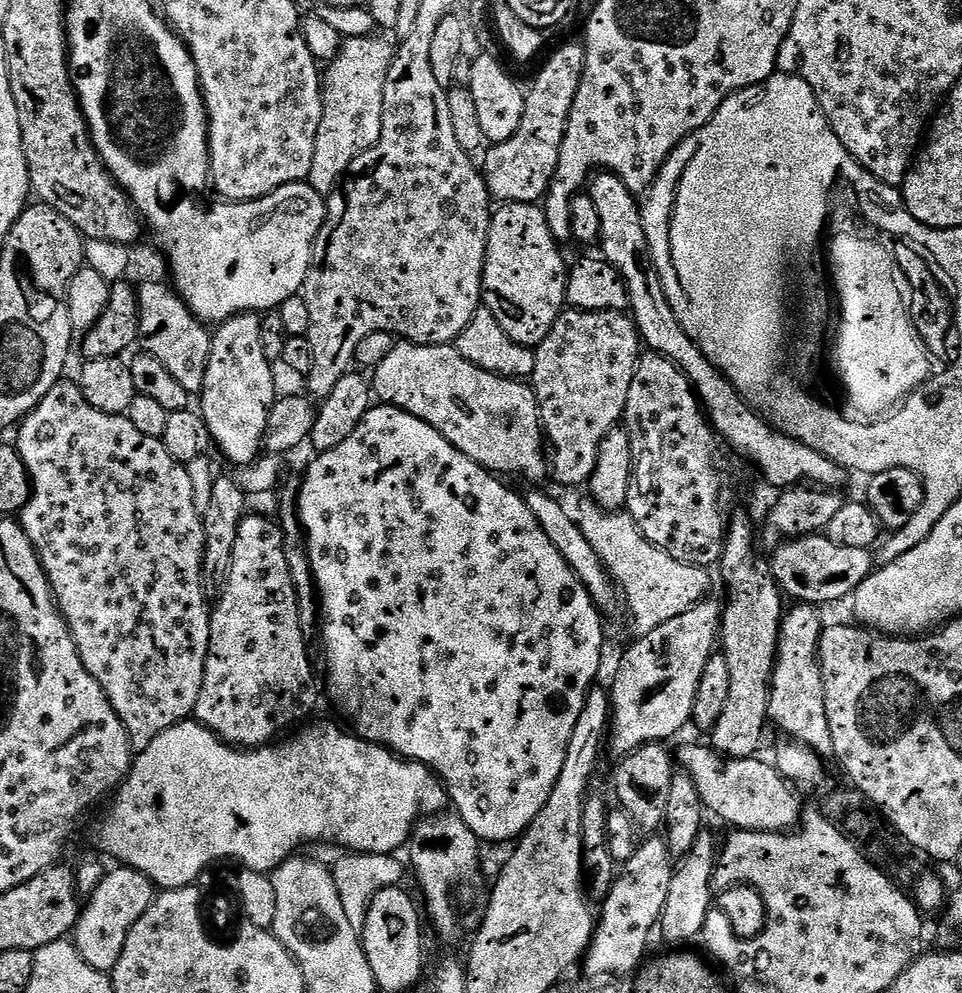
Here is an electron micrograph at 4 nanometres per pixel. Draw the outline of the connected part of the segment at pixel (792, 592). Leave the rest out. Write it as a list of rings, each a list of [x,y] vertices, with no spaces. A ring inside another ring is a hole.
[[[812,533],[782,543],[770,556],[772,576],[781,591],[800,604],[821,606],[842,599],[845,601],[874,570],[873,553],[869,549],[839,545],[824,534]]]

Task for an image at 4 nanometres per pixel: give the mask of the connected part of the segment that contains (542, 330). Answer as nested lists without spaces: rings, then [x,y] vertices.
[[[501,203],[493,211],[482,278],[482,304],[498,318],[498,326],[514,342],[535,346],[550,334],[554,322],[565,311],[568,298],[568,269],[560,253],[543,207],[536,204]]]

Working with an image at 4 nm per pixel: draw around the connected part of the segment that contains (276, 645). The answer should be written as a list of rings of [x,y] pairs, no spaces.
[[[259,514],[245,515],[238,528],[238,542],[234,542],[234,558],[228,579],[219,592],[220,601],[217,604],[215,601],[210,612],[212,625],[208,657],[204,667],[202,694],[196,703],[194,716],[227,744],[243,749],[262,748],[307,721],[307,716],[315,710],[320,700],[316,693],[312,660],[308,657],[308,644],[304,641],[307,640],[306,633],[300,625],[296,588],[292,585],[290,566],[286,562],[284,532],[275,519]]]

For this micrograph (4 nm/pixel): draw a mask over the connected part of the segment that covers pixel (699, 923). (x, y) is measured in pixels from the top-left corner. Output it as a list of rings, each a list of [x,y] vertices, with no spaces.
[[[702,830],[698,834],[698,842],[690,850],[690,854],[684,856],[679,863],[675,865],[670,882],[670,894],[666,894],[666,906],[660,915],[658,925],[658,936],[668,943],[668,946],[688,946],[692,939],[699,937],[706,926],[706,918],[714,910],[714,885],[712,876],[716,873],[716,862],[718,859],[718,840],[708,833],[708,830]]]

